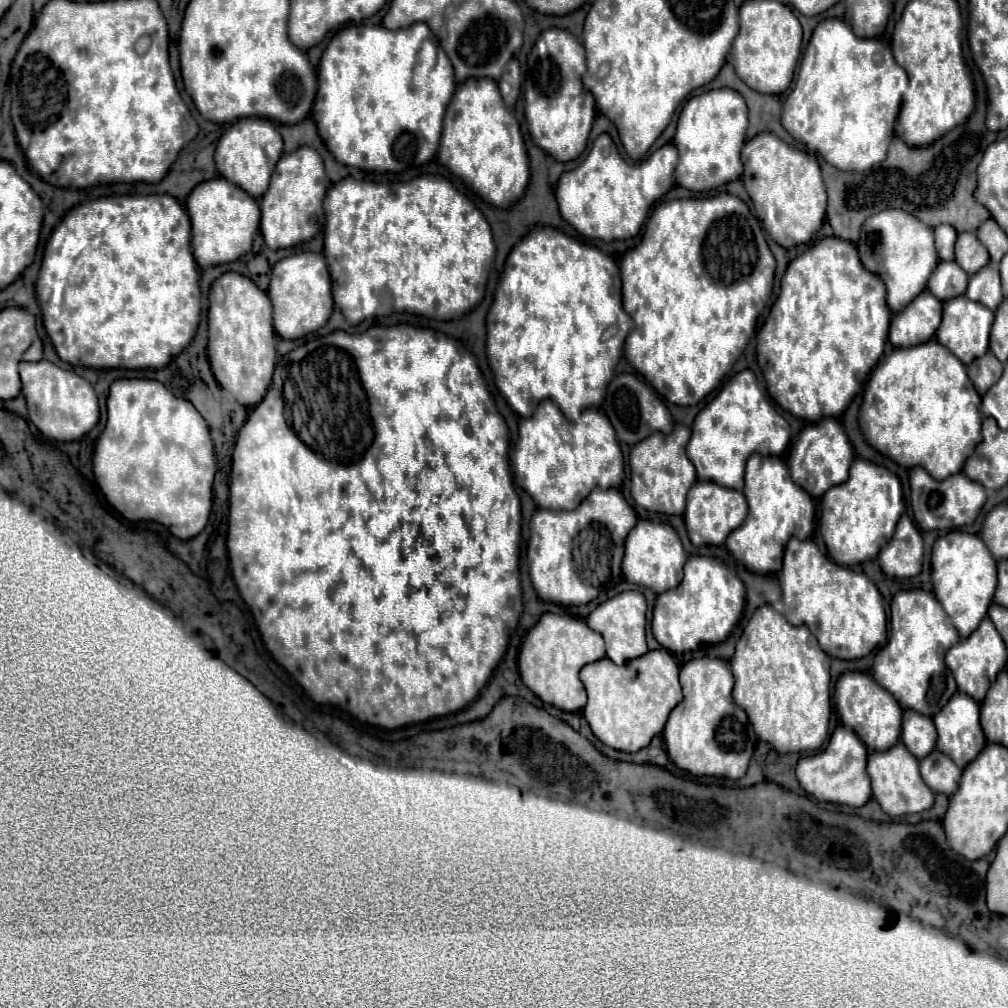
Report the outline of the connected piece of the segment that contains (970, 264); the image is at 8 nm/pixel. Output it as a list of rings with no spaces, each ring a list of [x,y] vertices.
[[[960,233],[956,241],[956,263],[968,273],[974,275],[978,269],[988,265],[990,255],[986,247],[978,241],[976,233]]]

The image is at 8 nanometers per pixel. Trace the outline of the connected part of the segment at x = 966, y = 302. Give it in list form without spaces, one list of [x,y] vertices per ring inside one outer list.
[[[960,295],[944,303],[944,317],[936,331],[936,339],[944,347],[948,347],[964,365],[970,365],[970,361],[982,357],[988,351],[988,335],[992,323],[994,323],[994,311],[970,301],[966,295]]]

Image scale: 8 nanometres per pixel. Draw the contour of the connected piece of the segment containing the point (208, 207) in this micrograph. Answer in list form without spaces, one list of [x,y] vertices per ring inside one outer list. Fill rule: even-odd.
[[[224,177],[204,181],[188,195],[186,209],[192,221],[194,259],[200,269],[232,263],[252,249],[252,241],[260,225],[260,207],[256,199],[244,189],[238,189],[238,185],[226,181]]]

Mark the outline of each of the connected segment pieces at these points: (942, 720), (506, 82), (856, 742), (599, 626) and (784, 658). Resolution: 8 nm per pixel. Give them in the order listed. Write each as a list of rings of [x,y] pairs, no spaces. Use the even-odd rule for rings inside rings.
[[[954,693],[954,697],[942,707],[938,717],[934,717],[938,729],[936,749],[946,753],[960,769],[964,769],[986,745],[986,737],[980,727],[980,705],[966,693]]]
[[[511,60],[507,71],[498,81],[500,93],[508,108],[513,108],[521,94],[522,73],[517,60]]]
[[[836,727],[830,743],[824,751],[802,757],[796,765],[796,777],[802,785],[802,789],[810,795],[814,795],[818,801],[830,801],[838,805],[850,805],[850,807],[862,807],[872,797],[870,793],[870,777],[866,777],[866,757],[868,749],[862,745],[860,737],[850,727]]]
[[[624,591],[606,603],[598,605],[586,619],[590,629],[600,633],[606,641],[606,657],[610,657],[616,665],[624,665],[630,659],[642,657],[648,651],[646,645],[646,599],[638,591]]]
[[[770,605],[758,607],[736,643],[730,667],[736,679],[734,703],[746,711],[758,739],[770,743],[778,753],[816,751],[822,747],[832,713],[830,657],[822,653],[806,625],[794,627]]]

